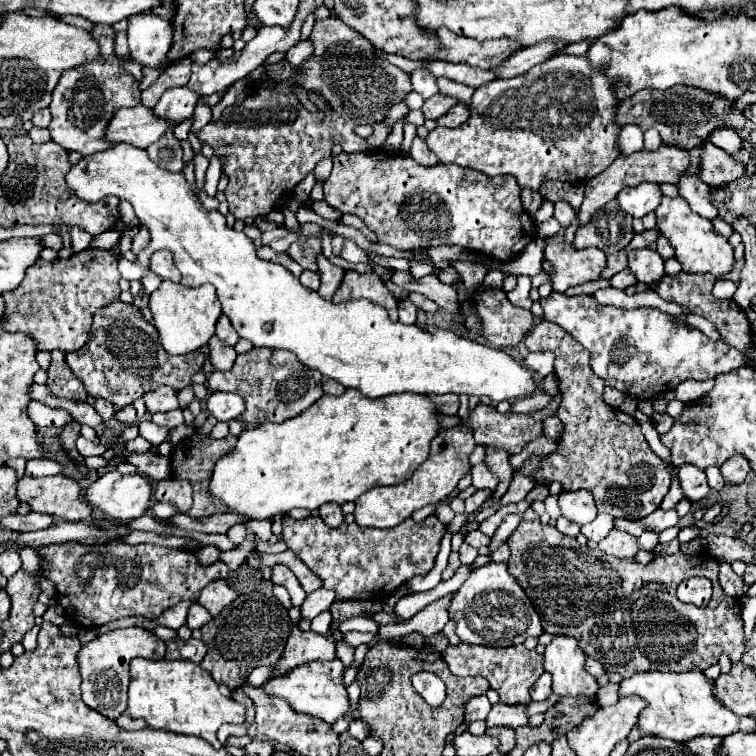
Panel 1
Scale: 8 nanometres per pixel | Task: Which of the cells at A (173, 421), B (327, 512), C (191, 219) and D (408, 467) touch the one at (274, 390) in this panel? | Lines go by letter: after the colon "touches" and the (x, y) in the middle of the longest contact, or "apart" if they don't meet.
A: apart
B: apart
C: touches (291, 352)
D: touches (288, 418)

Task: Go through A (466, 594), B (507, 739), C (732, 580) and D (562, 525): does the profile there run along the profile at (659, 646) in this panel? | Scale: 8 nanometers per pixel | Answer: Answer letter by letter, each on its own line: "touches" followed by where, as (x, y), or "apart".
A: touches (526, 595)
B: apart
C: touches (721, 585)
D: touches (563, 533)

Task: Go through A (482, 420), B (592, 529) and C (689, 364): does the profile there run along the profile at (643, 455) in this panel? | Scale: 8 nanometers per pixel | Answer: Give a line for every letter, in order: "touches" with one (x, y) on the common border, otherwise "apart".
A: touches (558, 404)
B: touches (607, 514)
C: touches (582, 345)

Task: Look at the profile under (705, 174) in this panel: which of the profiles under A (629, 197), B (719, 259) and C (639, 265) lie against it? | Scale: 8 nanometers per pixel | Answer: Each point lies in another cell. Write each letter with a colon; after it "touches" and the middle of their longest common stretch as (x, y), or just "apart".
A: apart
B: apart
C: apart

